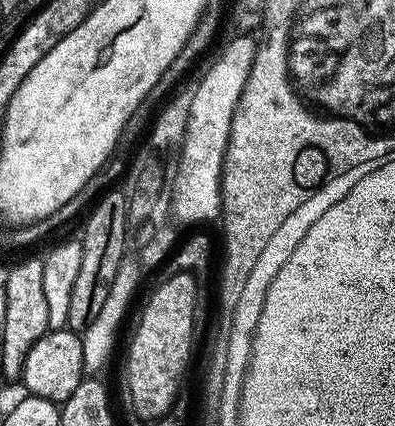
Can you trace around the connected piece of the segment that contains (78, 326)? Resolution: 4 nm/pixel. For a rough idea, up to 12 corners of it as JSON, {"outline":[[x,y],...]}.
{"outline":[[110,189],[80,235],[83,265],[68,329],[99,316],[126,252],[122,200]]}

